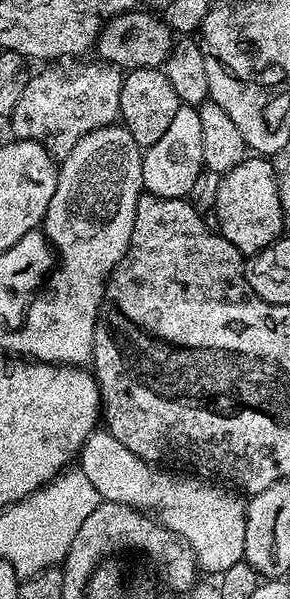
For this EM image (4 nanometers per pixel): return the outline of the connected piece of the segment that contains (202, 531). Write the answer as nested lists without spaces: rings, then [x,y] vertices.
[[[105,429],[91,432],[78,453],[77,465],[104,502],[127,504],[153,513],[157,510],[158,520],[187,544],[202,572],[220,575],[230,565],[242,562],[247,509],[246,500],[236,490],[148,463]]]

